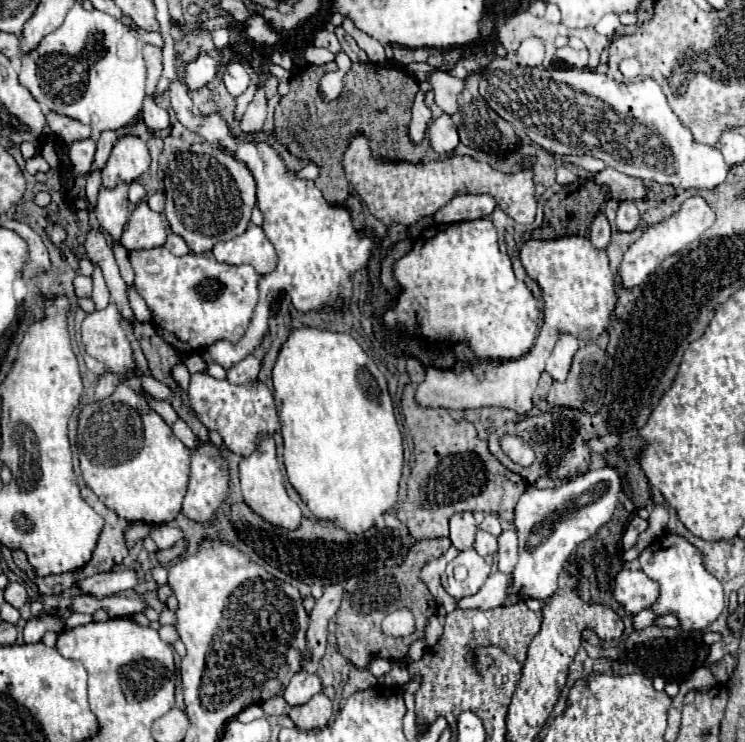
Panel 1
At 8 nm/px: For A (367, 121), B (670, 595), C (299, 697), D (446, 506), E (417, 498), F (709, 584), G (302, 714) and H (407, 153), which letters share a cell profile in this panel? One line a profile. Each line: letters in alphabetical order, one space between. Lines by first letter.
A H
B F
C
D E
G

